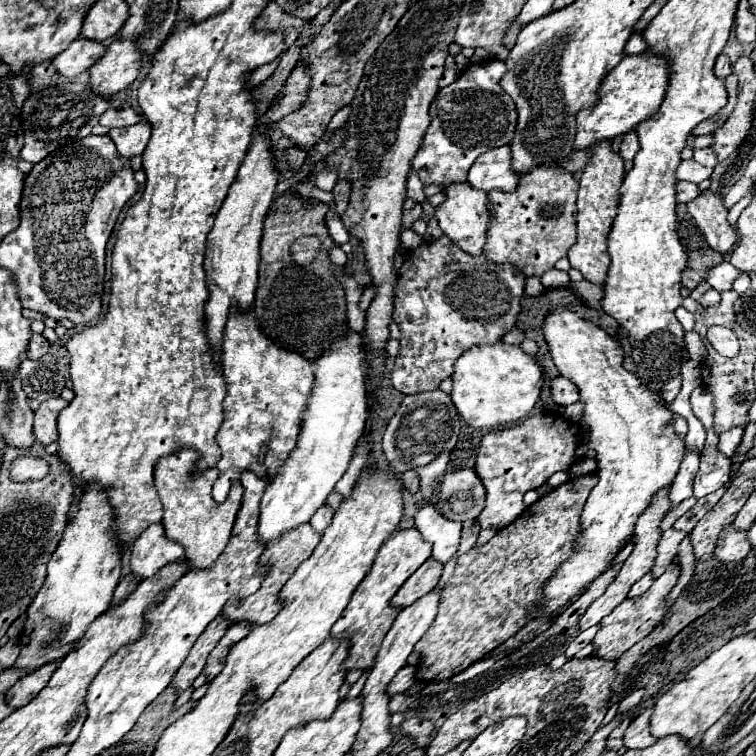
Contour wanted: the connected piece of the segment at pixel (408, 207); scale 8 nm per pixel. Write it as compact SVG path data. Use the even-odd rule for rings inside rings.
M405 200L405 206L403 206L403 226L405 228L411 228L415 220L421 218L421 204L417 204L415 200Z

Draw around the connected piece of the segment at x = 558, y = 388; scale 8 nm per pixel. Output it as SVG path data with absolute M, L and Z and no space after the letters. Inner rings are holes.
M557 376L557 378L553 380L553 384L551 384L551 394L553 394L555 404L559 404L559 406L569 406L569 404L573 404L573 402L579 400L577 386L575 386L571 380L563 378L563 376Z

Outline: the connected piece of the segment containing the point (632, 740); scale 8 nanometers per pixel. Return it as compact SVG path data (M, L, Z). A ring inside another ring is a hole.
M647 708L629 724L629 728L625 730L625 736L623 736L625 748L647 748L657 742L657 738L651 736L651 732L649 732L651 714L653 714L653 708Z

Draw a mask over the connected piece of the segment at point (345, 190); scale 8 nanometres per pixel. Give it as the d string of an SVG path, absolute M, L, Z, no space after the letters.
M337 180L335 188L333 188L333 196L335 196L335 206L337 206L337 214L341 216L347 208L347 198L351 194L351 184L349 182L343 182L343 180Z

